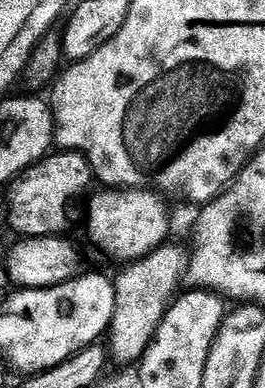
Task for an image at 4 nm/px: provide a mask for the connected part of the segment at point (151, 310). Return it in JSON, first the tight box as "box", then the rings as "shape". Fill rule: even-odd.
{"box":[110,245,188,337],"shape":[[[171,245],[160,246],[144,259],[132,262],[126,268],[128,271],[120,279],[114,280],[116,310],[111,318],[110,334],[115,337],[132,336],[134,331],[129,325],[143,325],[138,330],[138,334],[153,336],[169,304],[180,290],[178,289],[179,282],[181,284],[184,282],[188,262],[188,252],[182,251],[179,247],[171,247]],[[125,322],[129,325],[123,326]]]}

